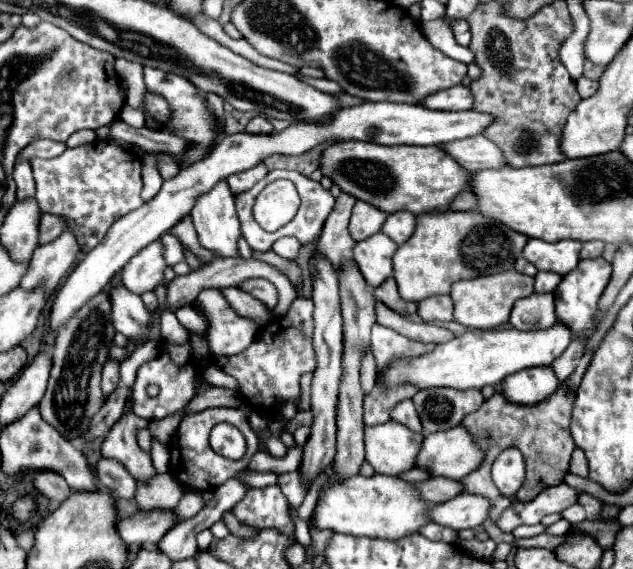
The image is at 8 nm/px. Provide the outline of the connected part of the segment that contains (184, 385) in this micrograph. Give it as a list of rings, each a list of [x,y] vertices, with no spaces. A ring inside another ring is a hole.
[[[190,336],[184,344],[168,344],[162,342],[160,344],[160,354],[148,362],[144,362],[138,368],[138,376],[136,376],[136,384],[134,384],[134,392],[132,392],[132,410],[136,416],[146,418],[146,420],[162,420],[170,414],[176,414],[180,410],[184,410],[190,400],[196,396],[196,388],[194,388],[194,380],[196,380],[196,362],[194,362],[194,354],[192,354],[192,344],[190,344]],[[148,384],[158,384],[160,386],[160,394],[156,398],[150,398],[146,394],[146,386]]]

